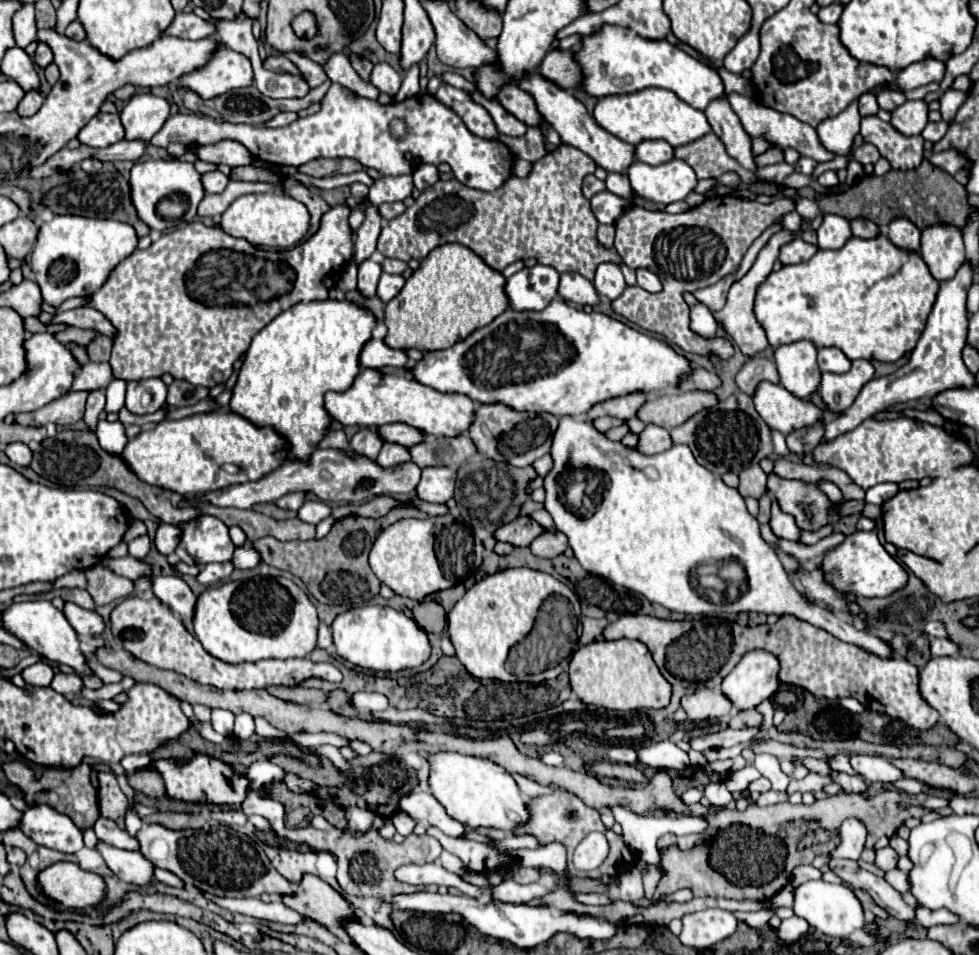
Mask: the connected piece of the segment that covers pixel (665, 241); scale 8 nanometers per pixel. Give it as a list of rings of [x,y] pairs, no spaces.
[[[717,196],[707,198],[701,206],[689,208],[681,214],[647,210],[641,206],[625,210],[615,220],[615,248],[629,268],[649,268],[655,272],[663,282],[663,292],[649,294],[639,286],[627,286],[625,292],[613,300],[613,310],[643,330],[663,334],[685,352],[713,352],[721,358],[729,358],[733,354],[733,346],[727,338],[703,340],[691,332],[689,306],[681,294],[713,286],[725,274],[737,272],[747,248],[763,234],[763,230],[777,224],[787,212],[793,210],[795,200],[785,196],[775,196],[767,204],[737,196]]]

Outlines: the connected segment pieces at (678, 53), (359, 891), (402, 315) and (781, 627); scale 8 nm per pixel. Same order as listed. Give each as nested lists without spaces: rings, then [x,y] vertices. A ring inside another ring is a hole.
[[[603,26],[599,32],[585,36],[575,58],[579,60],[585,74],[583,90],[595,98],[609,94],[629,94],[647,86],[655,86],[671,90],[697,110],[705,110],[713,96],[725,96],[723,80],[717,70],[709,68],[667,40],[645,40],[615,26]]]
[[[249,788],[249,796],[245,796],[245,800],[241,802],[241,812],[251,816],[251,814],[259,814],[263,816],[269,824],[271,830],[285,840],[297,842],[297,844],[307,844],[315,850],[327,850],[337,858],[337,882],[341,886],[343,892],[347,894],[355,894],[355,896],[379,896],[379,898],[389,898],[401,892],[435,892],[437,886],[407,886],[399,880],[395,880],[393,872],[395,868],[403,866],[403,864],[427,864],[427,862],[435,862],[441,854],[441,844],[431,838],[431,836],[417,836],[411,834],[405,838],[405,842],[395,844],[393,840],[385,840],[381,838],[381,834],[377,830],[369,830],[363,838],[353,838],[347,830],[337,830],[331,828],[327,832],[321,830],[313,830],[313,828],[287,828],[283,822],[283,814],[285,814],[285,806],[273,798],[261,796],[255,788]]]
[[[443,244],[421,260],[421,266],[405,280],[401,292],[385,306],[385,344],[399,350],[443,350],[493,322],[507,304],[505,276],[501,272],[489,268],[481,256],[469,252],[463,244]]]
[[[781,616],[775,624],[762,624],[758,626],[733,626],[733,648],[729,654],[729,660],[721,666],[717,678],[705,682],[711,686],[713,682],[721,682],[731,668],[734,668],[743,658],[743,654],[751,650],[767,650],[773,656],[777,656],[781,664],[779,680],[791,686],[799,686],[809,690],[815,698],[829,698],[837,700],[843,696],[851,696],[859,700],[867,710],[875,710],[881,714],[887,714],[891,718],[903,720],[911,728],[927,730],[935,726],[939,720],[937,710],[933,710],[919,694],[919,670],[917,666],[909,664],[907,660],[883,660],[873,656],[871,652],[865,652],[853,644],[841,642],[835,636],[827,634],[825,630],[805,622],[797,620],[795,616]],[[739,646],[739,652],[733,650]]]

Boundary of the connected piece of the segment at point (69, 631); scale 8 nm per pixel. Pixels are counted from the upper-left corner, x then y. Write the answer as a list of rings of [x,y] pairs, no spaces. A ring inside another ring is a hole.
[[[33,600],[33,602],[19,602],[19,604],[13,602],[1,612],[1,620],[3,620],[3,628],[7,632],[11,632],[13,636],[17,636],[27,648],[39,652],[41,656],[45,656],[49,660],[75,668],[75,672],[79,676],[93,674],[85,664],[75,630],[71,628],[71,624],[63,616],[63,612],[57,610],[49,600]]]

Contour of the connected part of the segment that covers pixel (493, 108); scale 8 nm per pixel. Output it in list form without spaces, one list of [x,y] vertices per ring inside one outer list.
[[[469,92],[469,96],[491,114],[491,118],[495,120],[495,126],[501,134],[515,138],[515,136],[523,136],[527,132],[527,126],[521,120],[517,120],[513,114],[509,114],[497,100],[487,100],[479,92]]]

